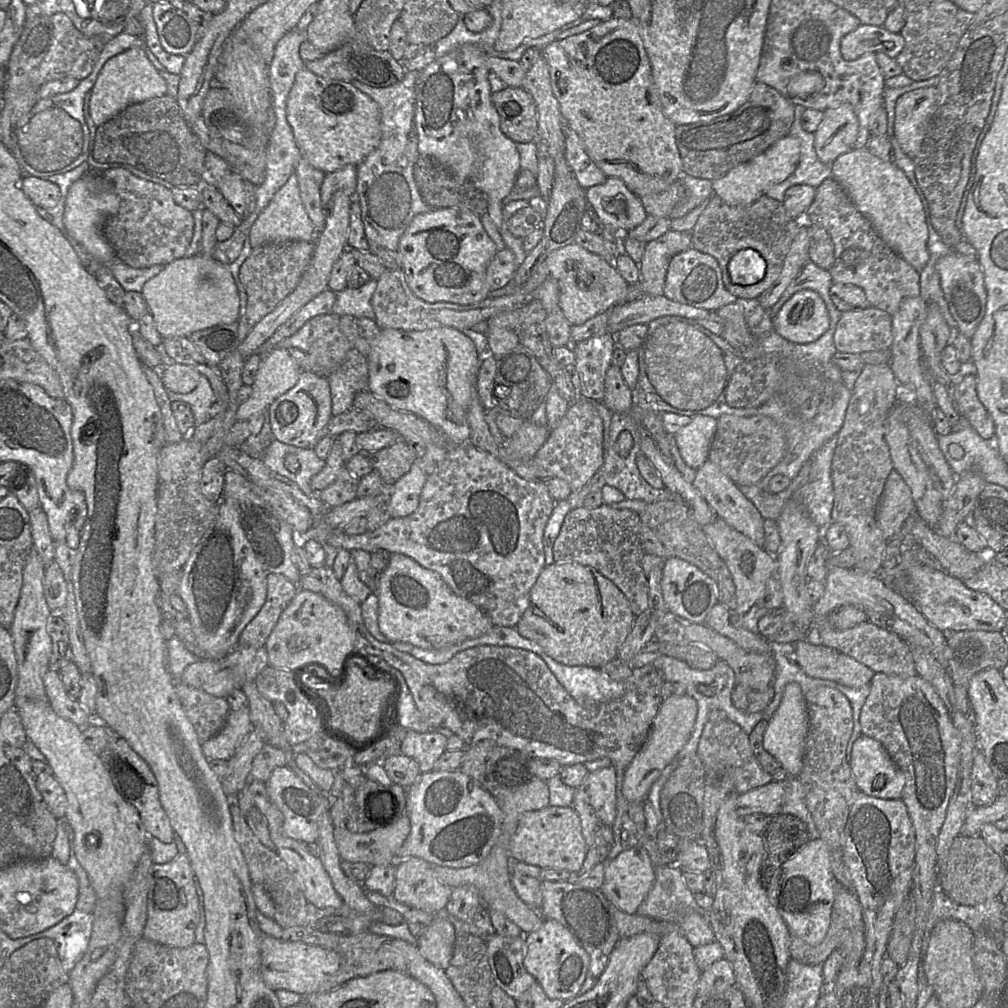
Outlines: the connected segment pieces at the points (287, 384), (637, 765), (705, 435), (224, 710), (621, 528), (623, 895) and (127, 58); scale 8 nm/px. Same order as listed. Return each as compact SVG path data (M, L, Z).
M275 347L263 355L249 399L240 403L236 421L249 421L252 415L265 411L279 396L294 387L302 369L286 348Z
M671 695L664 700L659 712L652 722L647 738L639 752L625 770L623 781L623 796L629 802L629 816L634 822L637 835L645 833L646 822L643 804L653 783L660 777L664 768L685 746L694 728L698 712L696 700L687 695Z
M697 415L674 435L681 456L688 466L697 470L705 463L716 429L716 418Z
M175 679L175 691L201 743L215 736L223 728L231 711L226 698L211 695L201 689L189 686L179 679Z
M607 504L593 509L585 506L572 509L565 516L553 544L555 562L574 561L597 569L624 593L635 617L648 607L648 578L641 564L644 554L640 541L640 515L633 510Z
M635 846L607 861L601 891L618 909L636 914L655 882L655 867L648 853Z
M135 46L110 58L104 64L89 96L89 117L98 127L129 105L165 96L166 92L166 82L148 59L146 47Z

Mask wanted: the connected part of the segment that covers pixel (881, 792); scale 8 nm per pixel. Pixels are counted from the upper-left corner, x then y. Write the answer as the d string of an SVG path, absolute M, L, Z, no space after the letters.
M861 735L853 743L850 768L861 792L881 799L902 797L905 777L877 740Z

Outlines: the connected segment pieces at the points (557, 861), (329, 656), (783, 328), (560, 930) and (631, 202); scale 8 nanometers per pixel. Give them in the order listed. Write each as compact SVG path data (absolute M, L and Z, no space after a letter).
M547 806L540 810L524 812L518 822L510 845L513 862L519 861L543 869L562 869L578 872L585 860L588 846L584 840L580 817L572 806Z
M299 589L279 616L264 647L268 664L272 667L292 670L306 662L318 661L326 667L331 679L339 679L337 673L348 651L354 648L354 643L355 635L345 612L338 605L319 593Z
M804 289L794 294L773 321L779 335L794 343L817 341L830 327L830 317L821 296Z
M544 919L534 931L524 934L526 954L524 967L551 999L570 1000L579 995L589 969L589 955L571 932L552 919Z
M619 178L586 189L585 196L600 226L614 233L626 234L646 218L640 198Z

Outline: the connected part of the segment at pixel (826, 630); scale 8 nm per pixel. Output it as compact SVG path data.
M827 617L817 618L814 626L820 634L821 645L848 655L870 668L874 673L905 677L917 675L909 645L895 633L880 628L869 621L862 622L849 629L839 630L828 621Z

